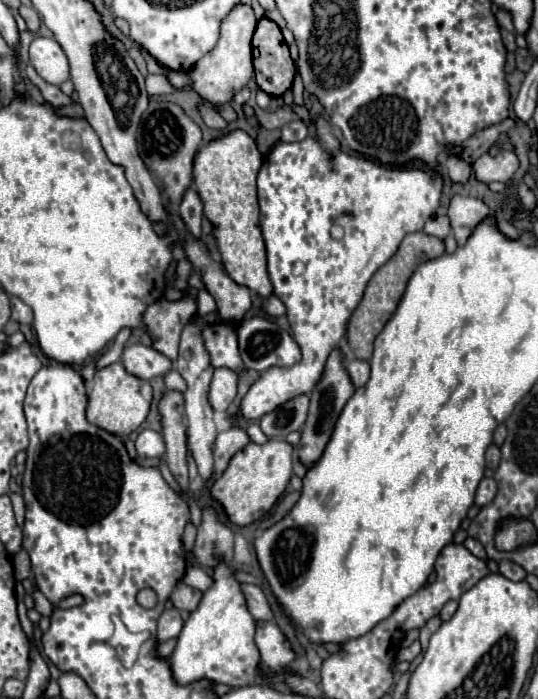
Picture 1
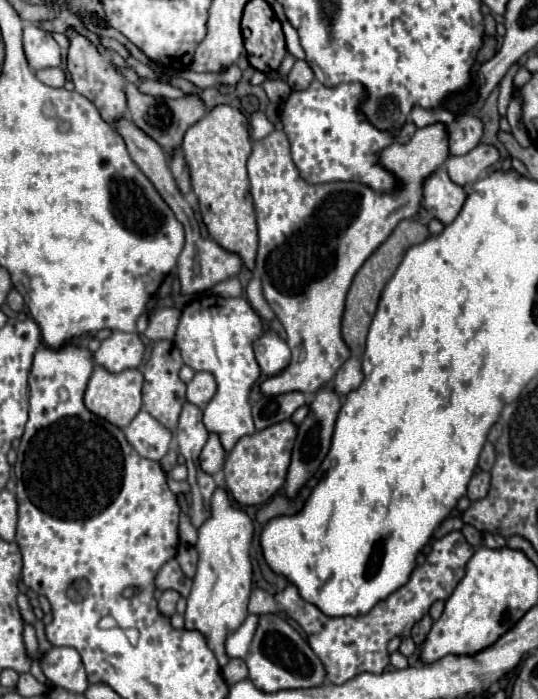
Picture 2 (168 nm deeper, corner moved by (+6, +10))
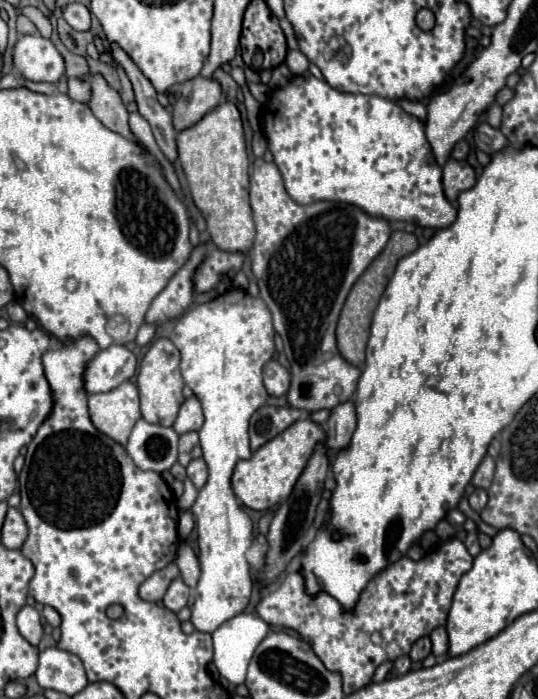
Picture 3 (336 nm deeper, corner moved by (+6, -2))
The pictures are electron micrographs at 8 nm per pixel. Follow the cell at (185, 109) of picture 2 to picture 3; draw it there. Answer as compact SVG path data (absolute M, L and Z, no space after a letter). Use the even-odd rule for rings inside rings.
M197 76L183 84L183 92L175 98L171 108L173 126L177 132L199 122L221 102L221 84L215 78Z

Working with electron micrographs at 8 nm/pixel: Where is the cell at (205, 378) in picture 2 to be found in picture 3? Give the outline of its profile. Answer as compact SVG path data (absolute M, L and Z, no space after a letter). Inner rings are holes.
M189 398L185 400L185 404L181 406L173 428L177 434L185 434L185 432L193 432L199 430L203 424L203 412L201 412L201 404L197 404L197 398Z

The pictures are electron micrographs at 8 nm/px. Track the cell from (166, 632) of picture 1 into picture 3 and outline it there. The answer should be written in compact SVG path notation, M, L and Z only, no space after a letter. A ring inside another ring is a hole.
M177 576L171 584L169 584L169 590L163 598L163 604L173 610L173 612L179 612L183 606L187 606L187 600L189 600L189 586L183 582L181 576Z

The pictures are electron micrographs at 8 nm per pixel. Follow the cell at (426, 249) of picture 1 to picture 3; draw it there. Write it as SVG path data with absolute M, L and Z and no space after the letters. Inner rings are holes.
M395 230L391 232L389 236L389 242L387 246L383 248L383 252L369 264L369 268L361 274L361 278L353 284L347 300L345 300L345 306L341 310L341 316L339 316L339 324L337 324L337 348L339 348L339 354L353 366L359 366L363 368L365 364L365 346L367 346L367 338L369 338L369 326L371 326L371 318L373 318L373 312L385 292L385 286L389 282L389 278L393 276L395 272L395 266L397 262L411 254L415 248L419 246L417 238L409 232L403 232L403 230Z

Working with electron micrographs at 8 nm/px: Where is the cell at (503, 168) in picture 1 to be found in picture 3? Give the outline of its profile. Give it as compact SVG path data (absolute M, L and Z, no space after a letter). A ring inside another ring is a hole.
M449 158L443 166L443 192L445 192L447 200L455 206L457 204L457 194L473 188L475 178L477 178L475 170L465 160Z

